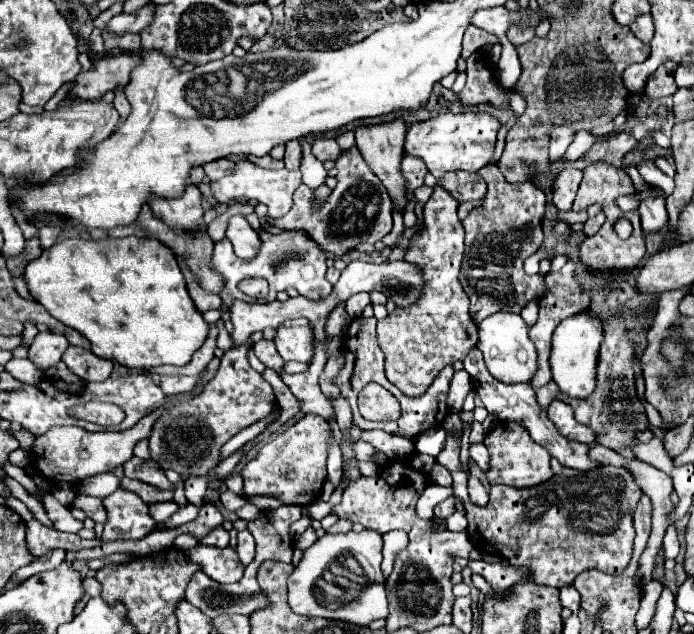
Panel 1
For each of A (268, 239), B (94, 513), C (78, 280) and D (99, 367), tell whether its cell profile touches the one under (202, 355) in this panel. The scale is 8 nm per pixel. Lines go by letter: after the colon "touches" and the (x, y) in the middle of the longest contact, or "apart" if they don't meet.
A: apart
B: apart
C: touches (190, 358)
D: apart

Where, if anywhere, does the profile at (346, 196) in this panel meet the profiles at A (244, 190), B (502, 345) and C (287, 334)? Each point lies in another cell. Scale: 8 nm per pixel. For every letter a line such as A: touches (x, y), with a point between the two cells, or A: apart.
A: touches (278, 217)
B: apart
C: apart

